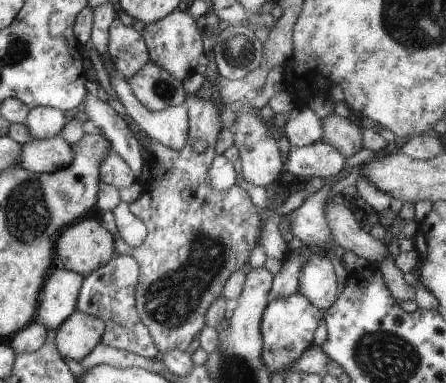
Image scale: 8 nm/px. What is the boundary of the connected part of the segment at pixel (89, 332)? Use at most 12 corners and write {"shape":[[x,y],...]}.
{"shape":[[76,309],[57,329],[59,353],[79,361],[102,341],[100,317]]}

